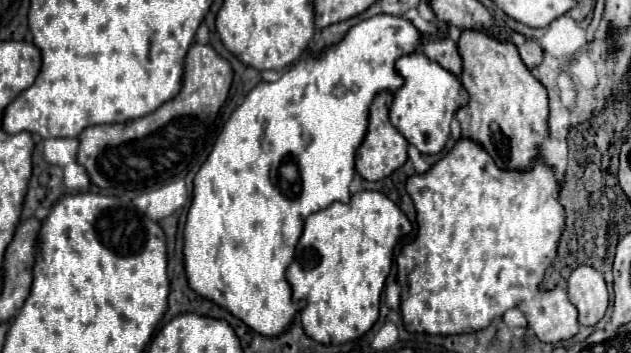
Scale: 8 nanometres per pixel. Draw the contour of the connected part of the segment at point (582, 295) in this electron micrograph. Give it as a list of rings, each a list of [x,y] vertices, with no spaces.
[[[579,266],[567,280],[569,302],[579,310],[579,324],[595,326],[607,312],[609,294],[603,274],[591,266]]]

